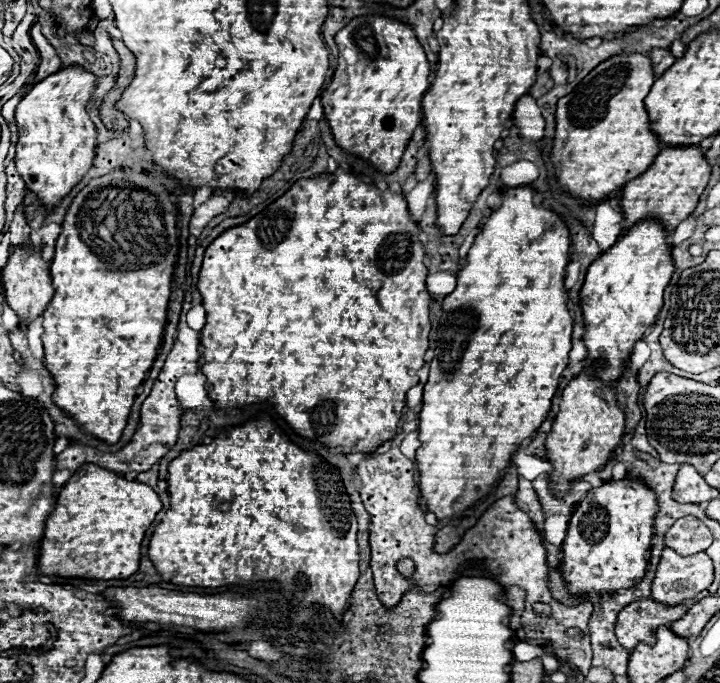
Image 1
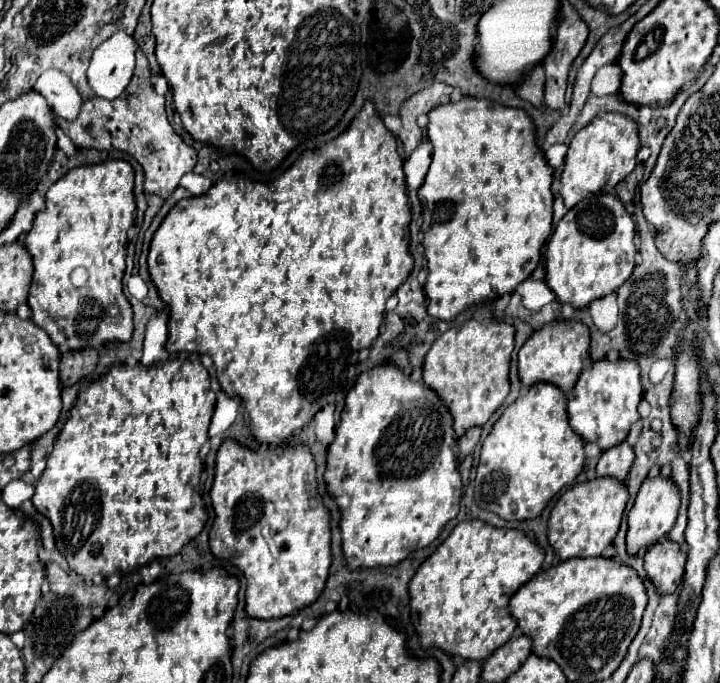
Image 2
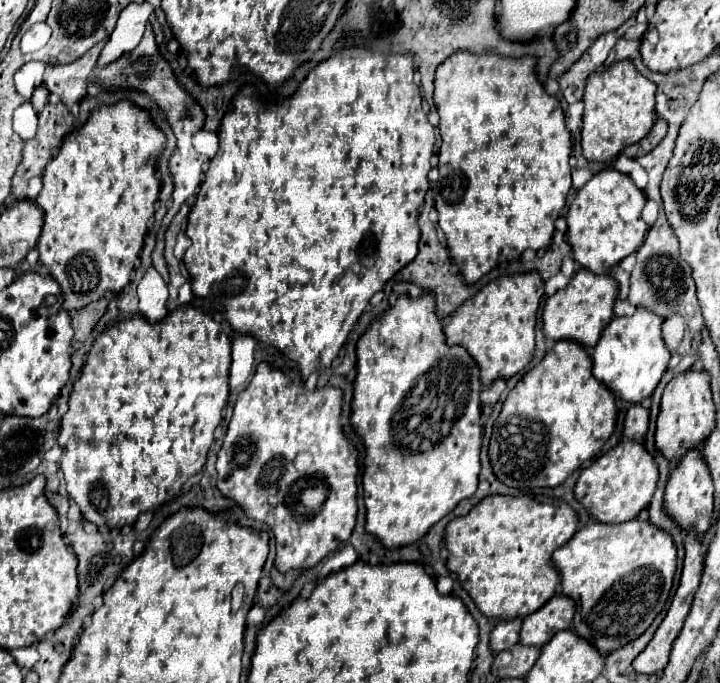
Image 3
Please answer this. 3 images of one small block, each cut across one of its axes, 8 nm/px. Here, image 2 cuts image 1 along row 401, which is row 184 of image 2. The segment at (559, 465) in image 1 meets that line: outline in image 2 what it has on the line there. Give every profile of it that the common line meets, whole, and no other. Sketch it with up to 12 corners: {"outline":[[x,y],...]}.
{"outline":[[596,116],[570,140],[560,188],[572,208],[636,166],[638,124]]}

